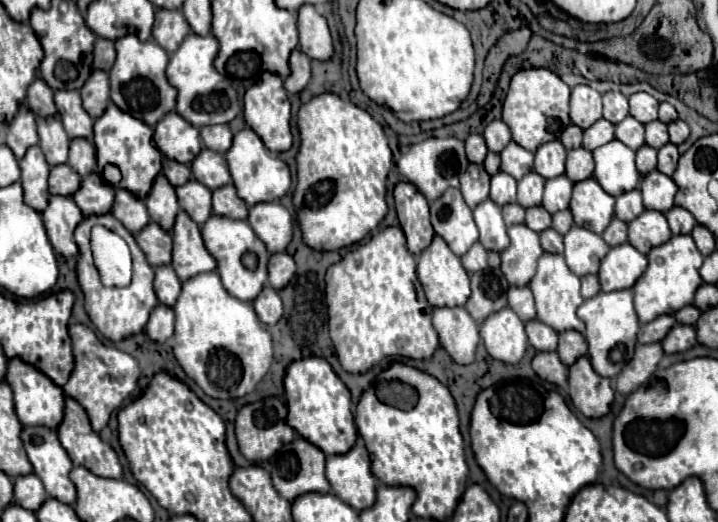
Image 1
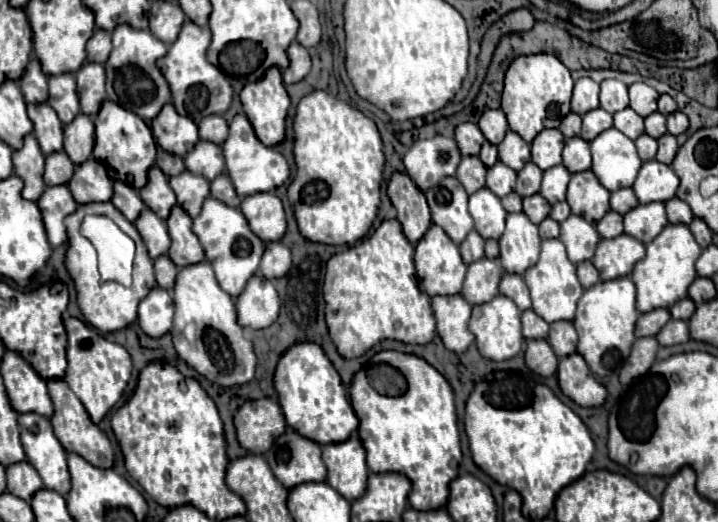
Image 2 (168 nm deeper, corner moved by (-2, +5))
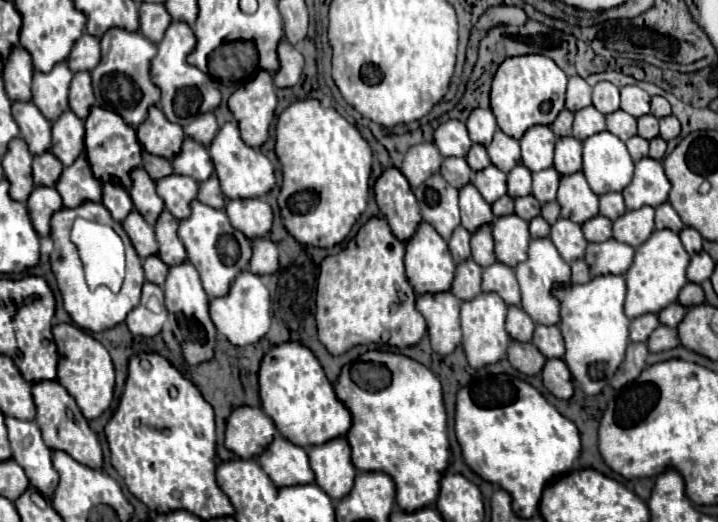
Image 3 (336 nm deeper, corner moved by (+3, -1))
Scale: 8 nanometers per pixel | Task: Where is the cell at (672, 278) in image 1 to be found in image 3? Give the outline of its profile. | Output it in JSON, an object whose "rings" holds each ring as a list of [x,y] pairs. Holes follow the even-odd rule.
{"rings":[[[654,230],[652,236],[636,250],[634,262],[624,276],[626,286],[628,286],[626,304],[624,304],[626,316],[630,320],[634,320],[646,312],[658,314],[662,308],[676,302],[678,292],[688,282],[688,278],[686,278],[688,264],[690,264],[690,254],[682,248],[680,236],[676,232],[670,232],[670,230]]]}

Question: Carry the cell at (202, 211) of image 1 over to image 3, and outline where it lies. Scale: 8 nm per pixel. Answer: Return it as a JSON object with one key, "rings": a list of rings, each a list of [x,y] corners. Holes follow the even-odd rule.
{"rings":[[[172,174],[156,182],[158,196],[164,200],[166,210],[170,210],[178,220],[190,216],[190,202],[198,196],[198,182],[190,176]]]}

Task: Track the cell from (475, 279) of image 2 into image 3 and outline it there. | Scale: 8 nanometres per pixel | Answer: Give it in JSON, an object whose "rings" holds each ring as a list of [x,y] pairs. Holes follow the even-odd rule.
{"rings":[[[474,260],[458,264],[450,292],[464,302],[474,300],[482,292],[482,268]]]}

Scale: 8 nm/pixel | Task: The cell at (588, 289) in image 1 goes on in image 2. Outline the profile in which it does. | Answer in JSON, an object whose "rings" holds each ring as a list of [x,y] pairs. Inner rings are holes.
{"rings":[[[589,260],[577,264],[577,276],[579,276],[579,282],[583,288],[591,288],[595,282],[599,282],[599,272],[595,270],[595,266]]]}

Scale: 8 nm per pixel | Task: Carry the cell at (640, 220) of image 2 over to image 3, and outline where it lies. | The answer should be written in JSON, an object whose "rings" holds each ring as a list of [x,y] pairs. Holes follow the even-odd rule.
{"rings":[[[642,206],[638,210],[628,210],[614,222],[612,232],[618,242],[638,248],[654,232],[654,208]]]}

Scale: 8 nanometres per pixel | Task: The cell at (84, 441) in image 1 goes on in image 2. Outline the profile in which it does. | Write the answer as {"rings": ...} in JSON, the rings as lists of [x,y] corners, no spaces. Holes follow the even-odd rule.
{"rings":[[[47,380],[47,388],[49,388],[51,402],[53,402],[51,426],[53,426],[53,432],[55,432],[57,440],[61,442],[61,446],[67,452],[75,452],[75,454],[87,458],[87,462],[91,462],[93,466],[111,468],[113,460],[115,460],[115,454],[113,454],[113,448],[111,448],[107,436],[91,422],[87,410],[79,402],[79,398],[73,394],[73,390],[67,386],[67,382],[63,382],[63,380]]]}

